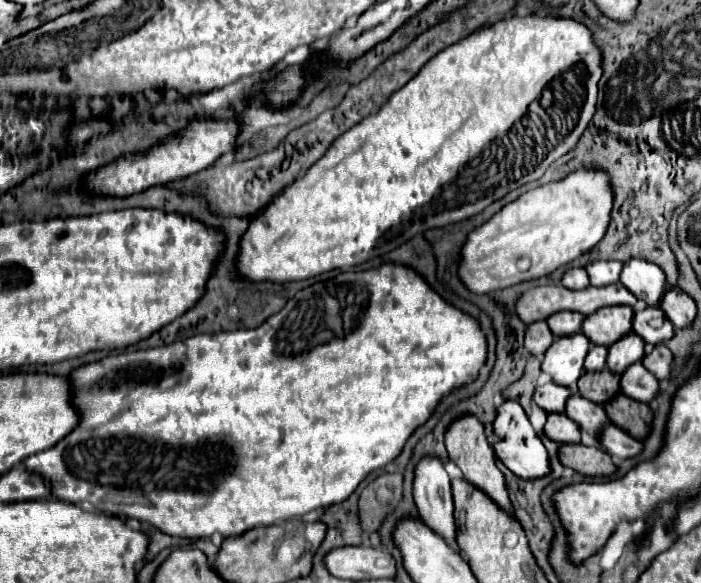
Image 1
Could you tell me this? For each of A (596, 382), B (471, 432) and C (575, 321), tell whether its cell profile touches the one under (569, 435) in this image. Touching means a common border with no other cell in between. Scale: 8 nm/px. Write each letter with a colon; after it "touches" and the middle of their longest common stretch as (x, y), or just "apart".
A: apart
B: apart
C: apart

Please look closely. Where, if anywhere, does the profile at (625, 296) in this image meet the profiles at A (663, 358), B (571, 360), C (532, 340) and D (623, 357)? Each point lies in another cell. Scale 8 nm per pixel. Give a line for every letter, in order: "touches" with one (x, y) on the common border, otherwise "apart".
A: apart
B: apart
C: touches (536, 321)
D: apart

